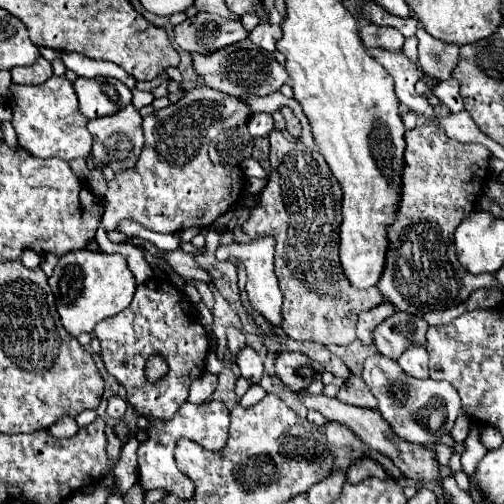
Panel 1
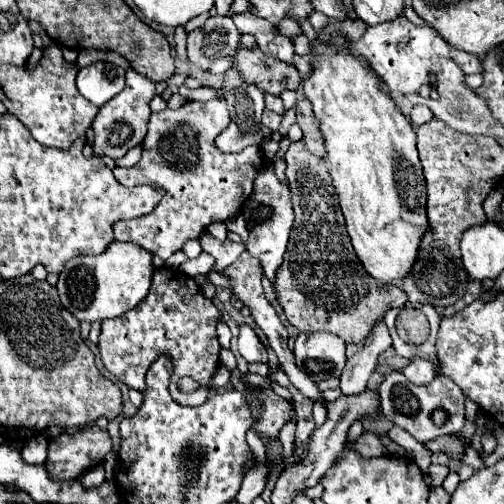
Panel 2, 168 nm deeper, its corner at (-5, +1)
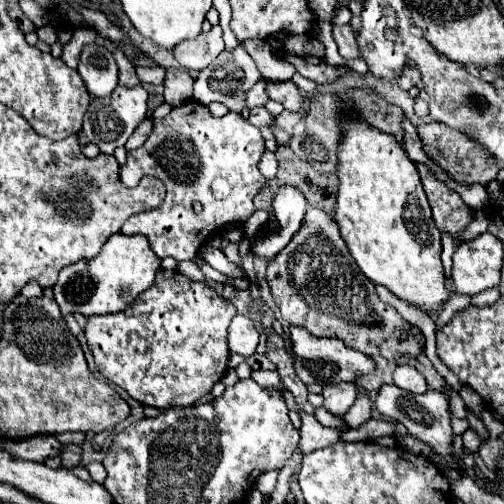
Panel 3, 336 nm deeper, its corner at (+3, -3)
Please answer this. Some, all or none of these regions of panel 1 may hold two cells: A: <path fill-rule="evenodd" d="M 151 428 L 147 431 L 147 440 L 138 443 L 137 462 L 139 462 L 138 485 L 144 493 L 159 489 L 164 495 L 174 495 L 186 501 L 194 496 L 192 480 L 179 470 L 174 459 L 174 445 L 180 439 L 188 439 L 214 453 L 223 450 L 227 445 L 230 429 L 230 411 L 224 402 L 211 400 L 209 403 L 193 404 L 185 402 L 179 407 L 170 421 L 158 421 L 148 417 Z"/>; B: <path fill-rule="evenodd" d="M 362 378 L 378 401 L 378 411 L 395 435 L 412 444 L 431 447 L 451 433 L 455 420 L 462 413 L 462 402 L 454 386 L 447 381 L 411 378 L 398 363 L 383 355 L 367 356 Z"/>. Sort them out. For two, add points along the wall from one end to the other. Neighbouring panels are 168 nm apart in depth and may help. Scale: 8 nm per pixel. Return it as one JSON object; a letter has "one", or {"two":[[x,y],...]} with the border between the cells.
{"A":"one","B":"one"}

